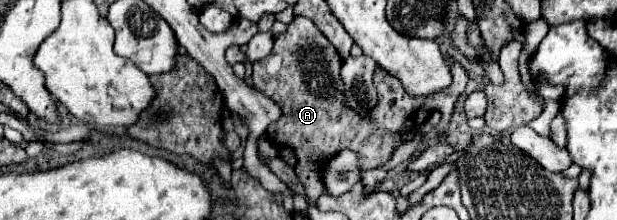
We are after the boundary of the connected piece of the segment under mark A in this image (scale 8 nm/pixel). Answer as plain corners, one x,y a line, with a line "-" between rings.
294,17
288,31
274,37
272,55
282,57
279,70
272,70
268,65
270,57
266,57
254,63
252,71
254,89
276,101
282,109
282,117
266,129
266,139
294,151
298,159
296,173
302,179
312,203
316,203
316,199
324,193
322,169
326,161
342,149
356,151
358,165
362,169
372,169
384,165
394,149
404,143
400,135
382,135
382,131
374,131
366,117
342,107
342,59
310,19

